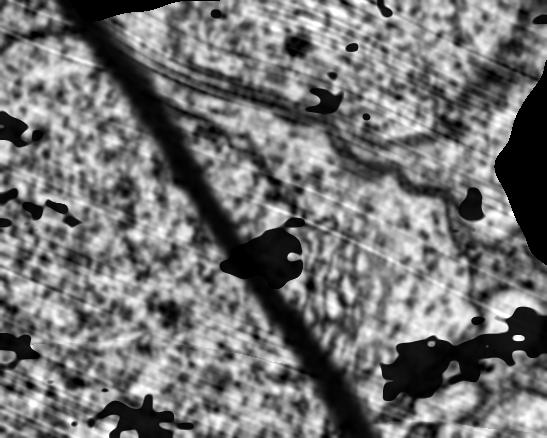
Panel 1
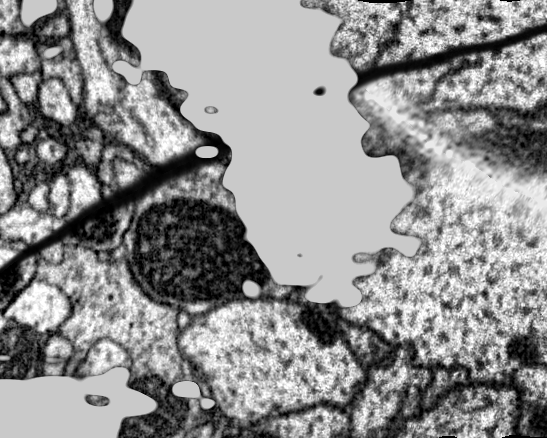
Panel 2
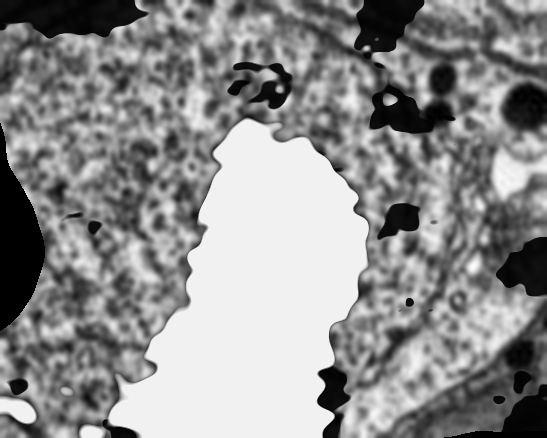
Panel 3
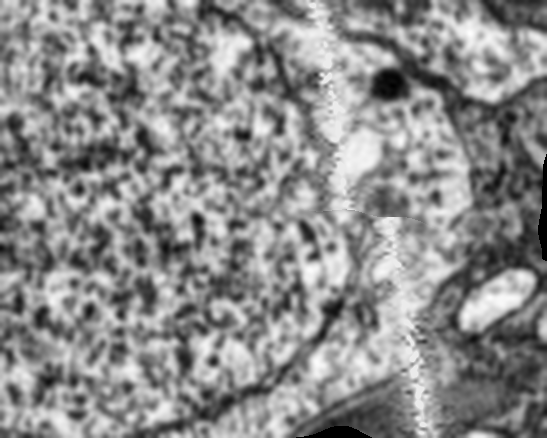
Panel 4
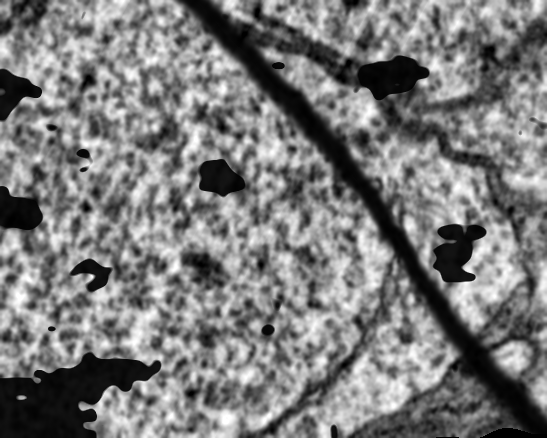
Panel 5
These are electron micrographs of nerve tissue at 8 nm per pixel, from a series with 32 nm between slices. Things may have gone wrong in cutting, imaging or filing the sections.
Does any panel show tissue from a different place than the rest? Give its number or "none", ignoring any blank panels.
2

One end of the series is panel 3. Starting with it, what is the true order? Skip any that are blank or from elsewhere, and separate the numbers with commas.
3, 4, 5, 1

